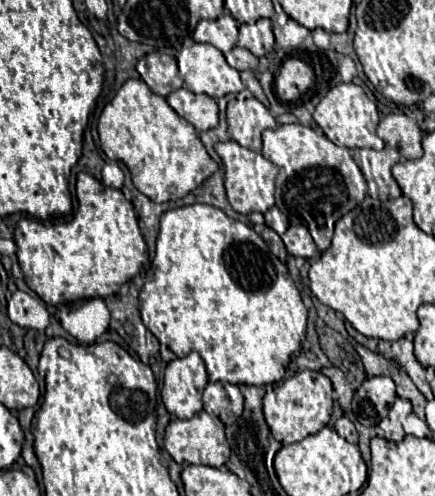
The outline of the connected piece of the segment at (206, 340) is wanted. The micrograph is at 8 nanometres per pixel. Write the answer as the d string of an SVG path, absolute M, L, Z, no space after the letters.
M192 204L184 208L174 208L162 214L160 218L160 232L156 240L156 256L150 264L150 272L146 274L146 282L140 290L140 314L144 320L144 326L160 340L160 344L166 344L178 358L184 358L192 350L196 350L208 370L210 382L230 382L230 384L252 384L252 386L262 386L262 384L272 384L284 378L288 364L296 358L296 354L302 348L302 340L306 336L306 306L302 304L300 292L288 274L286 264L282 264L268 248L268 244L262 240L260 234L256 234L248 224L234 220L226 216L220 208L210 206L210 204Z

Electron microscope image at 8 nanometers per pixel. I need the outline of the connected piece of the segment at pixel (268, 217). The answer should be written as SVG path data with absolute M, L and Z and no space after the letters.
M276 206L264 213L264 220L265 224L276 231L280 236L286 232L289 226L287 216L283 212L280 212L280 209Z

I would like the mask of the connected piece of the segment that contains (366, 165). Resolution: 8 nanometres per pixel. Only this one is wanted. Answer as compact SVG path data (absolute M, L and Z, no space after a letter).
M386 146L380 151L371 149L368 158L356 148L352 151L352 156L366 179L371 197L385 201L402 195L391 172L392 166L400 162L400 154L396 148Z

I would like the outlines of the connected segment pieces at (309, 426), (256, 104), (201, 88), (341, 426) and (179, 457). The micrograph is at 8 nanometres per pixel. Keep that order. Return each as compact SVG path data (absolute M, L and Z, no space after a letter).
M302 370L286 380L272 384L264 396L264 418L272 436L282 444L298 442L310 434L320 432L332 418L332 382L316 370Z
M254 96L228 100L226 114L230 138L254 152L260 152L262 148L262 130L278 126L270 110Z
M194 43L192 48L181 49L177 64L184 87L196 94L220 98L244 90L238 70L230 68L224 54L212 44Z
M346 416L338 418L336 424L334 424L334 428L336 428L336 432L338 432L344 440L352 442L352 444L358 444L359 434L356 432L354 424L352 424Z
M204 410L188 420L172 420L166 426L164 448L178 464L206 464L220 468L230 456L230 446L224 438L224 424L218 418L212 418Z

